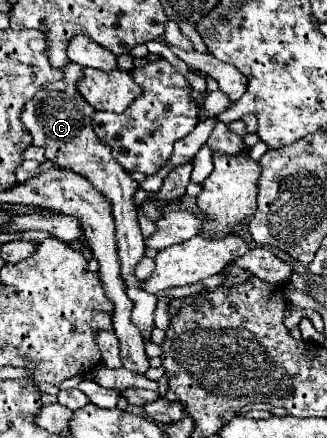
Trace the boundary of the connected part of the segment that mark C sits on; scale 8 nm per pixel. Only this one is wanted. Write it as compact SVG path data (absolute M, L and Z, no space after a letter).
M66 64L64 68L64 80L58 80L56 84L50 84L48 88L42 88L26 106L20 116L22 124L28 128L28 132L34 138L36 146L42 146L46 150L46 158L58 164L60 168L68 168L76 174L82 174L100 190L110 202L112 202L112 214L116 220L116 240L118 240L118 256L122 262L122 276L124 282L128 282L128 296L134 300L132 320L136 320L136 326L144 332L144 338L150 338L150 330L154 328L154 308L156 308L156 296L144 292L140 288L140 280L134 276L136 264L144 258L144 238L140 234L138 218L136 218L136 206L134 206L134 192L138 190L138 182L134 182L116 160L112 160L112 152L108 150L108 144L102 140L96 140L96 134L92 132L92 112L96 112L80 94L76 94L76 80L80 80L82 70L78 64Z

